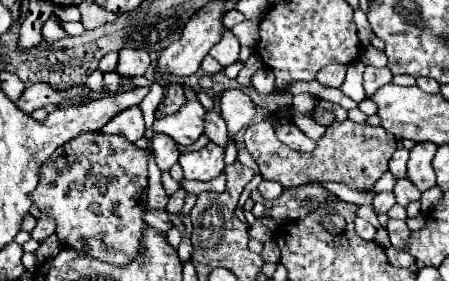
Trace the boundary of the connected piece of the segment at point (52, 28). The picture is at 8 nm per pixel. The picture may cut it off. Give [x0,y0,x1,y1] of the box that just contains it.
[42,16,68,42]

